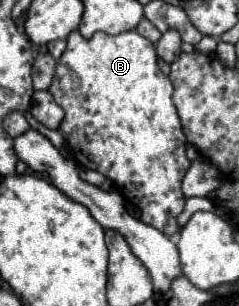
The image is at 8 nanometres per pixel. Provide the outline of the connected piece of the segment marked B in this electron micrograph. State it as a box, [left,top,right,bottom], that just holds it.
[49,30,191,236]

